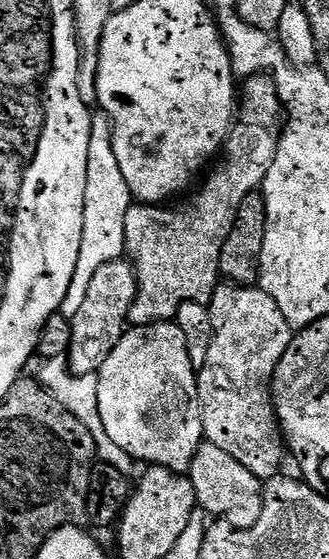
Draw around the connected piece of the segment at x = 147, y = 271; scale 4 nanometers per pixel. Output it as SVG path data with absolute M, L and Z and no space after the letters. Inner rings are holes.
M261 72L242 86L245 87L239 90L239 109L229 127L223 153L208 171L209 179L200 183L201 191L190 193L181 200L186 202L178 201L177 210L168 210L170 207L165 204L130 205L125 217L125 254L137 271L137 295L129 309L129 322L133 326L176 319L177 310L183 303L208 304L217 291L221 272L219 256L223 244L227 244L231 224L235 224L239 204L243 204L243 196L260 191L263 186L260 173L240 182L237 177L241 174L241 165L246 161L247 169L255 169L257 162L253 157L268 148L269 130L277 136L283 129L281 99L270 92L274 89L272 77ZM268 90L269 95L265 95ZM269 114L273 117L270 122Z

